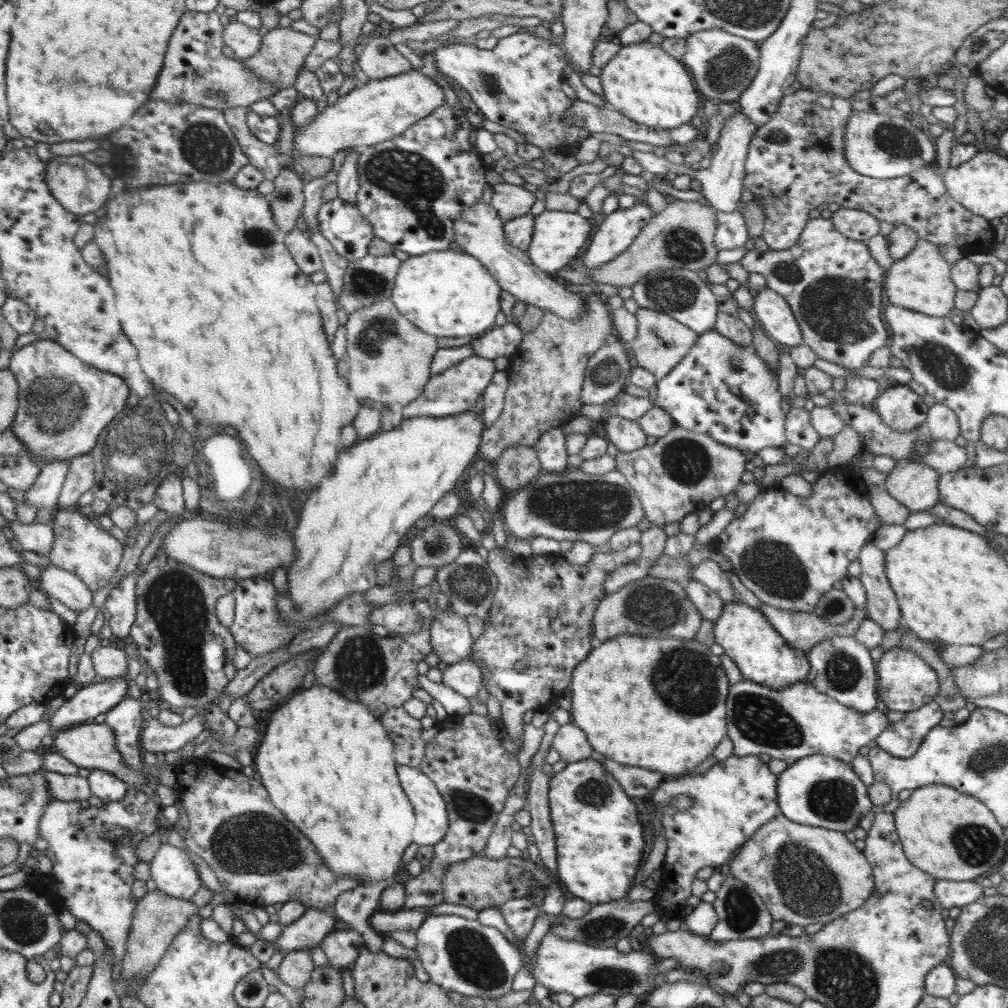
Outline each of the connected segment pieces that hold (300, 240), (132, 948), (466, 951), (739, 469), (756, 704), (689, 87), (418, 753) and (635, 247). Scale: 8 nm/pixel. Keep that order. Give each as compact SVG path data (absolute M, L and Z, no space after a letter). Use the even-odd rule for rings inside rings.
M297 226L285 236L284 242L303 274L311 275L323 268L316 246Z
M155 889L148 891L134 907L132 924L127 931L125 950L122 961L122 974L114 984L115 994L119 999L137 998L138 987L142 987L164 957L176 934L183 930L186 921L198 912L199 907L192 901L174 898Z
M456 914L428 915L415 933L418 938L415 951L422 961L422 967L430 975L430 982L442 987L445 993L454 991L467 998L489 1000L510 992L513 979L522 969L523 958L526 958L496 928L483 926L478 919L468 919Z
M674 427L652 446L645 445L633 452L619 452L615 457L616 469L635 491L643 506L645 518L654 526L681 522L687 515L696 514L709 506L717 497L731 495L744 479L747 464L744 452L716 442L710 435Z
M749 680L737 682L736 684L730 686L725 706L727 708L727 736L733 742L733 754L738 756L750 756L750 754L754 754L754 756L758 757L760 754L768 754L768 756L771 756L772 759L783 760L788 765L794 764L794 762L796 762L798 759L804 758L805 756L812 756L813 754L823 754L824 756L834 757L842 762L851 764L852 759L859 754L858 750L862 748L862 746L866 746L870 740L874 740L890 724L890 721L888 718L886 718L886 714L879 709L872 710L872 712L858 712L856 710L852 710L851 708L844 706L842 703L836 702L834 698L830 698L830 696L826 696L826 694L818 692L814 686L812 686L810 683L806 683L805 681L798 681L780 690L770 689L770 687L762 686L757 682L752 682Z
M648 41L622 46L600 74L609 107L637 124L650 128L678 128L698 115L700 94L687 67Z
M403 706L386 710L380 716L381 726L394 742L394 758L398 765L419 767L426 752L426 742L420 737L422 723L412 718Z
M670 199L666 208L654 215L629 248L602 267L588 269L588 276L598 284L632 288L646 273L666 268L684 268L694 272L716 263L719 252L714 245L716 214L697 201Z

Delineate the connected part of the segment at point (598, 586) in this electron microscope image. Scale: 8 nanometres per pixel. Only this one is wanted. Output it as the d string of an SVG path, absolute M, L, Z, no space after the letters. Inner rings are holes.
M636 542L634 545L630 545L628 548L625 548L623 551L604 553L601 550L594 552L589 563L586 565L574 566L569 564L568 561L564 559L561 554L540 554L535 552L529 558L522 558L518 556L513 556L512 558L506 558L506 554L502 552L500 547L495 547L489 550L488 558L486 562L490 567L490 570L496 575L498 579L497 592L495 593L495 600L493 601L493 606L489 608L488 615L490 615L490 622L484 624L484 632L479 636L478 639L474 639L474 644L472 644L472 652L470 652L470 659L475 660L480 666L480 671L482 671L482 687L484 686L488 690L489 694L496 696L500 702L501 706L501 721L506 726L506 734L513 738L513 740L518 741L518 743L523 744L522 735L523 735L523 725L524 724L524 713L528 710L533 711L546 711L550 708L551 705L557 703L557 701L563 697L565 689L568 689L572 682L572 674L574 668L578 666L578 662L582 662L586 658L587 654L590 652L591 648L595 645L594 634L592 634L592 617L598 608L599 602L603 600L603 583L608 577L610 572L618 565L634 563L642 554L642 545L640 542Z

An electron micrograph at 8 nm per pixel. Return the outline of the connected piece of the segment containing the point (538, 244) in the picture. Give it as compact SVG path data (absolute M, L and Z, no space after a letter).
M545 209L534 217L534 232L532 242L525 253L528 258L538 266L542 272L555 275L560 268L571 266L573 260L578 257L588 245L592 233L595 230L593 220L582 217L577 212L562 212Z

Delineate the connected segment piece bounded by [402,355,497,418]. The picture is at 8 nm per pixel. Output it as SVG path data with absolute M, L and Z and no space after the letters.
M472 355L470 358L451 366L448 370L442 371L442 374L431 376L424 385L424 390L420 393L420 396L402 408L402 416L403 418L414 418L414 416L446 418L473 410L478 396L490 384L496 371L493 360Z

